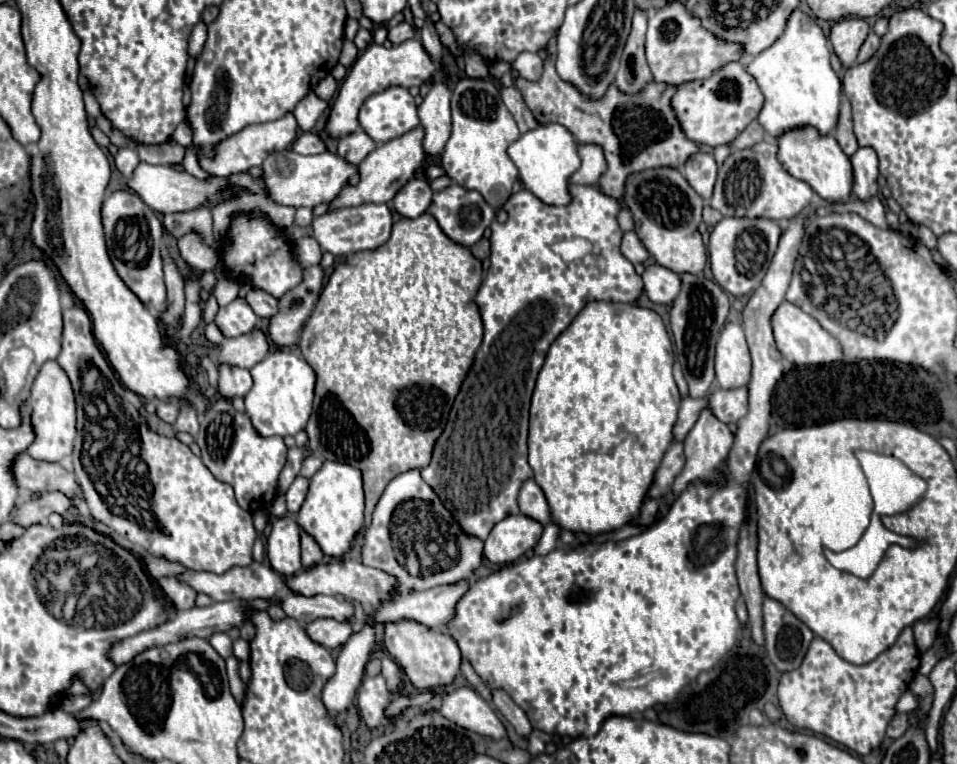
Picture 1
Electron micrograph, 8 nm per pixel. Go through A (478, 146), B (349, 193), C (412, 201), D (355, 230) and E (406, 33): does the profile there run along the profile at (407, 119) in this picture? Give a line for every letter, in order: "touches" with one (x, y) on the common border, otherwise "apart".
A: apart
B: touches (398, 136)
C: apart
D: apart
E: apart

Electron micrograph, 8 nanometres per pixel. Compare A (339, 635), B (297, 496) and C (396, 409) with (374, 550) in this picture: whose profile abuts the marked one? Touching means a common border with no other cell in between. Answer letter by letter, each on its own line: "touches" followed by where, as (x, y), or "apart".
A: apart
B: apart
C: touches (384, 489)

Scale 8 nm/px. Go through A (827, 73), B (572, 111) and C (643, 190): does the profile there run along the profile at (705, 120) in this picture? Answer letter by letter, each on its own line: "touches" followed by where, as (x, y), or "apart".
A: touches (758, 86)
B: touches (678, 119)
C: apart

